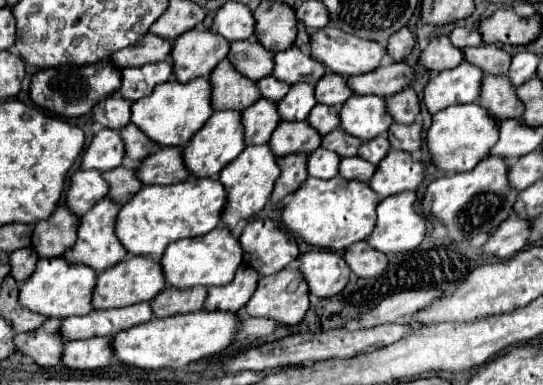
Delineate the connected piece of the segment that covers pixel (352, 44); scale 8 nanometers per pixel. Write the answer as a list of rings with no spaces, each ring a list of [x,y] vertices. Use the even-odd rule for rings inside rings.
[[[326,25],[314,33],[310,45],[314,59],[324,63],[332,73],[344,77],[374,71],[386,55],[384,45],[358,39],[356,35],[348,35],[332,25]]]

